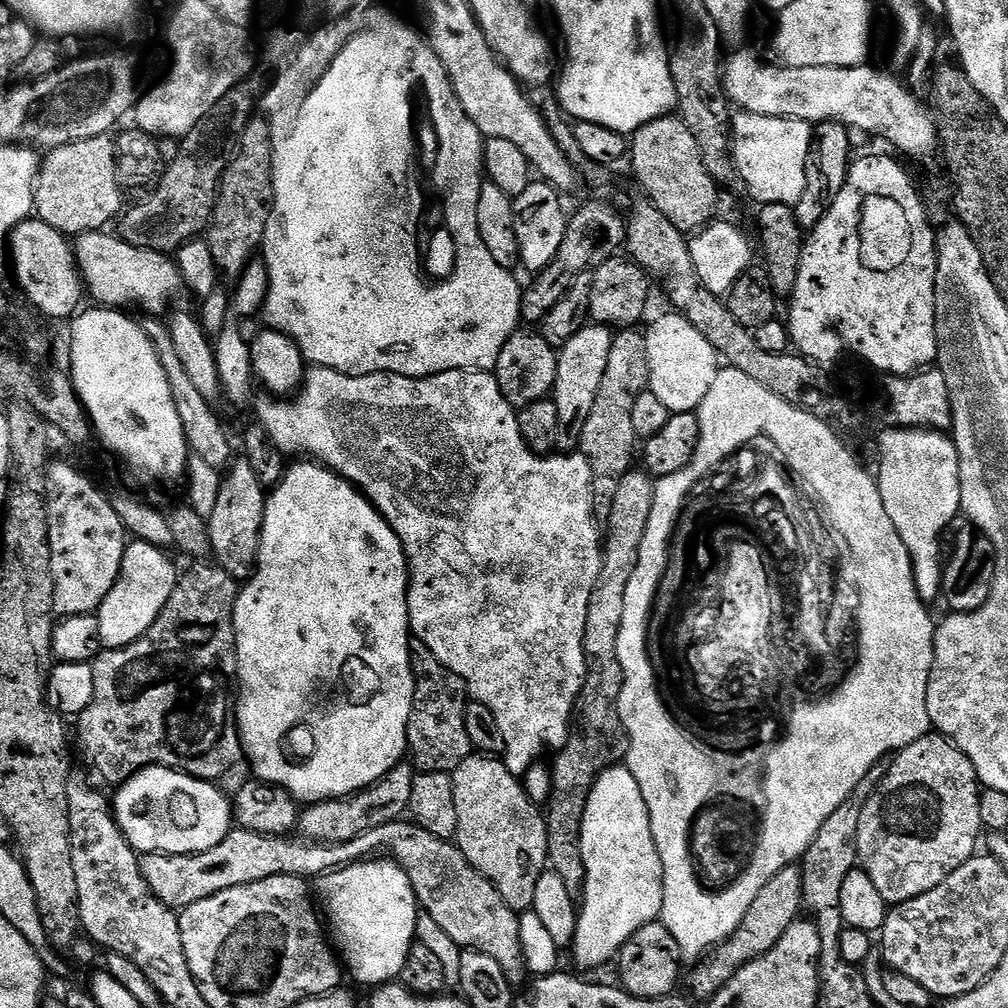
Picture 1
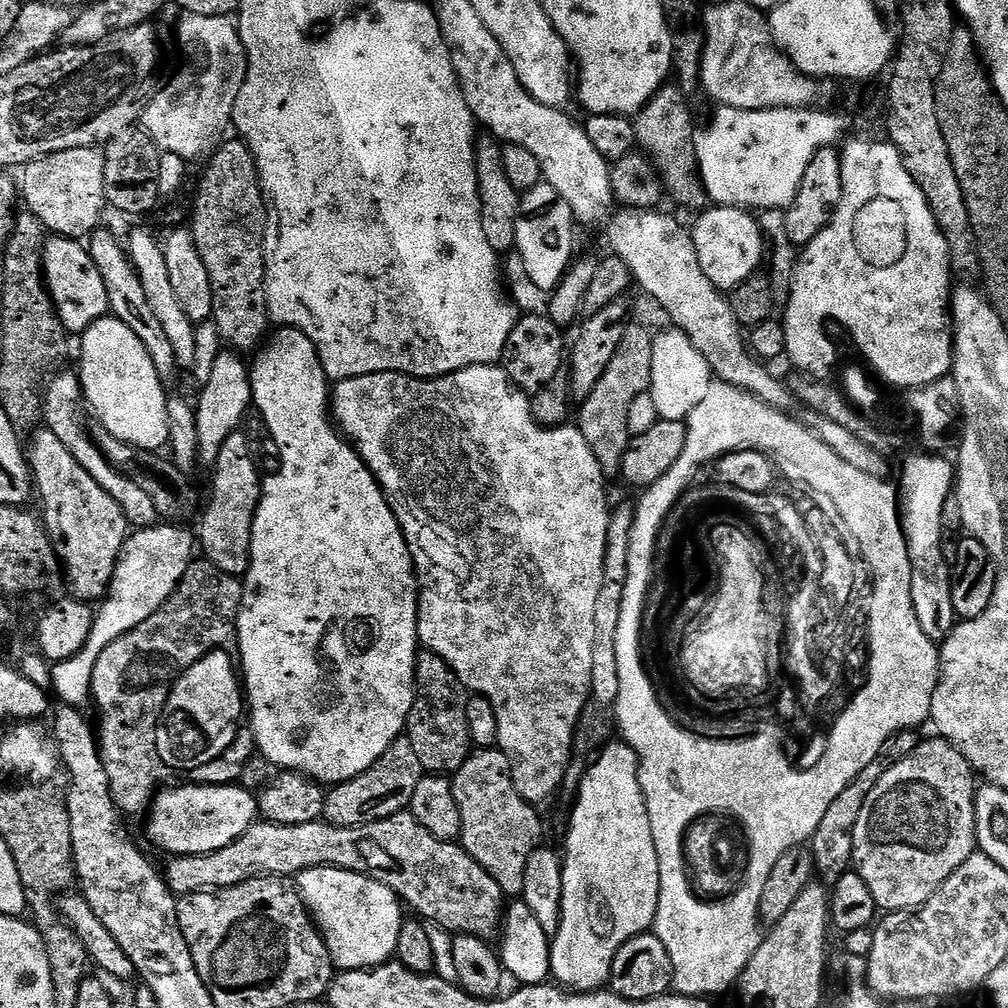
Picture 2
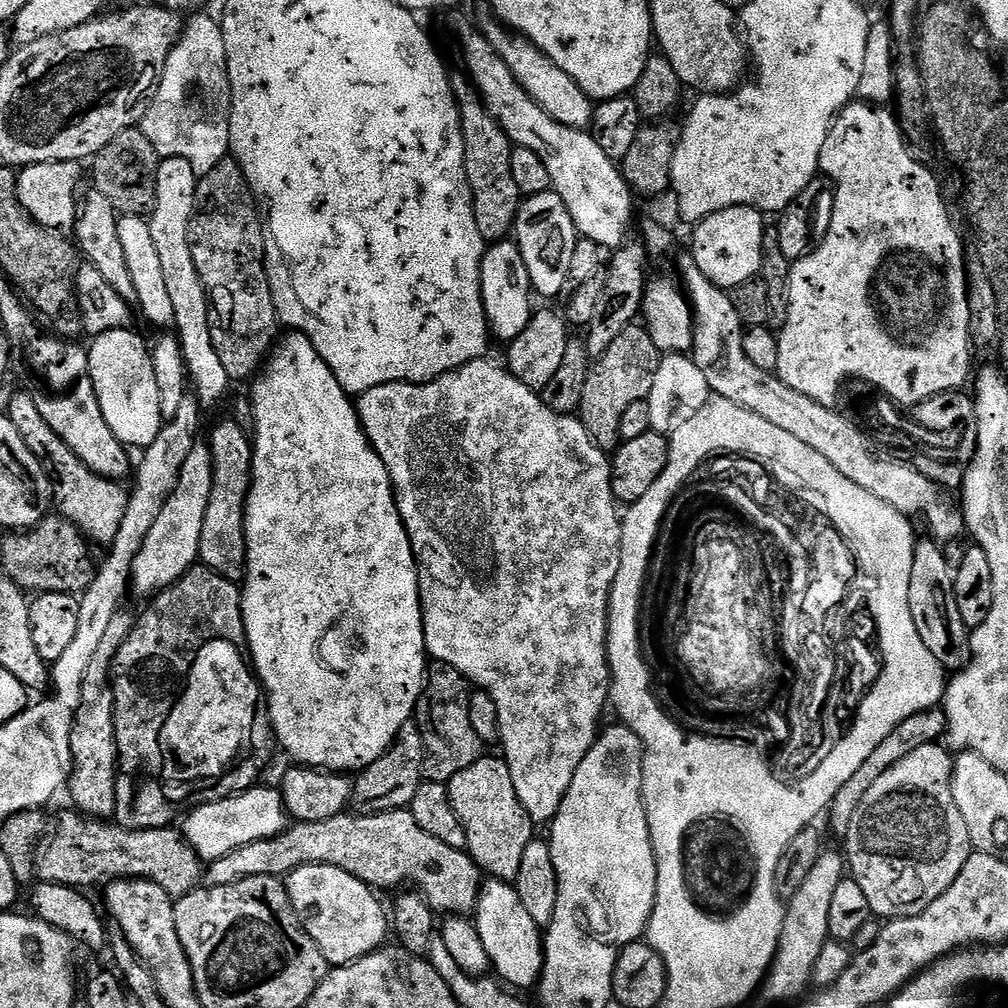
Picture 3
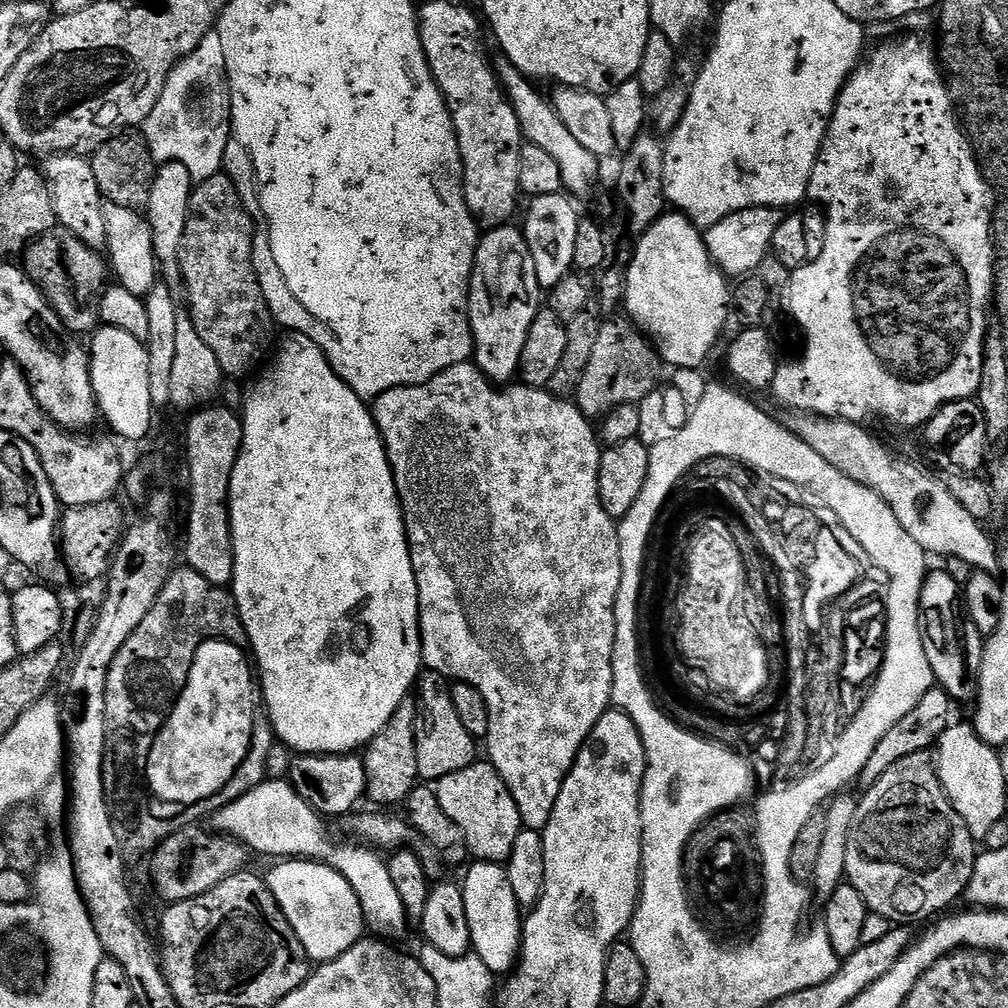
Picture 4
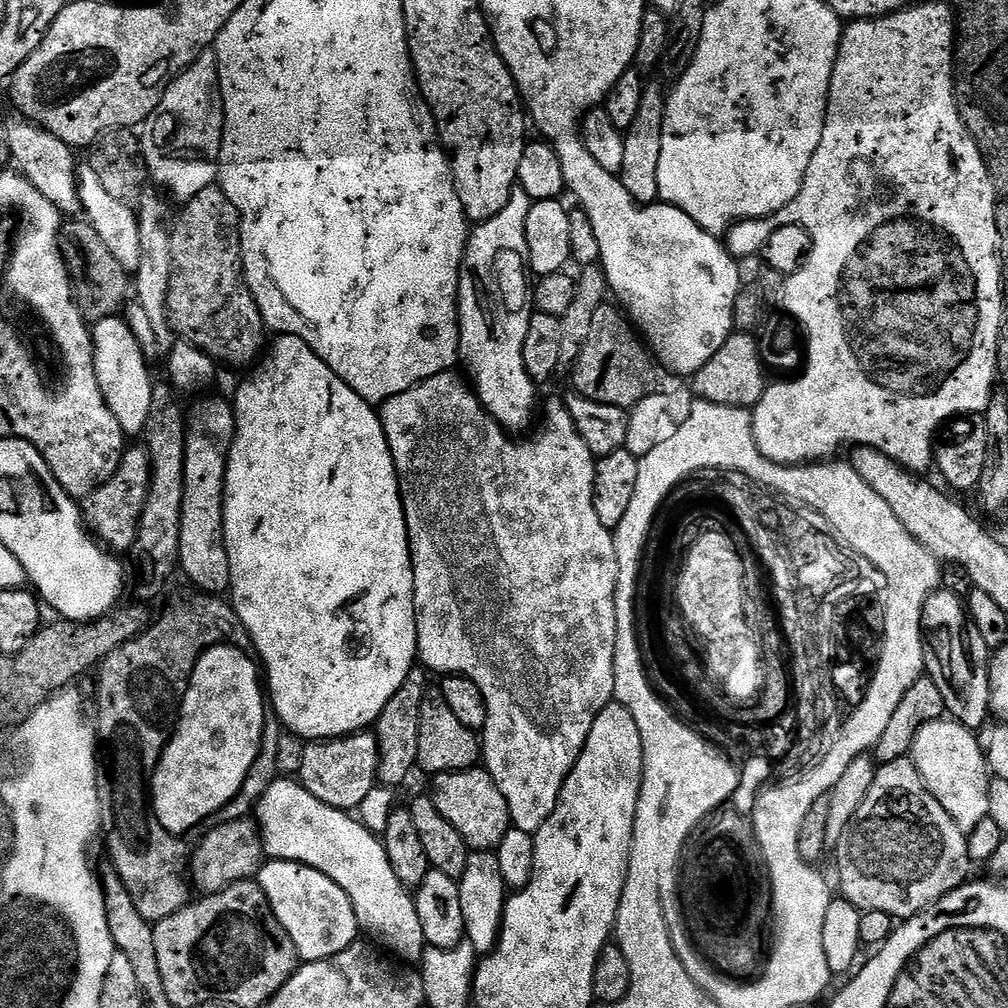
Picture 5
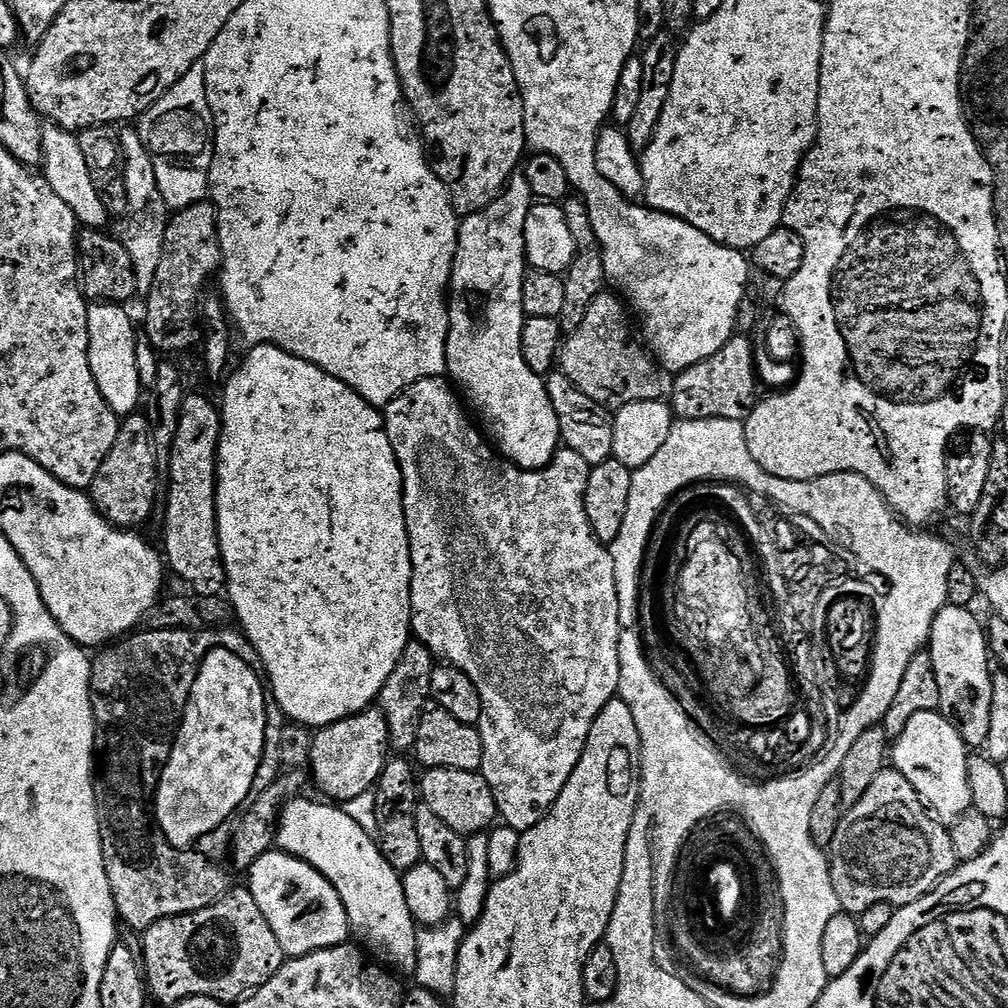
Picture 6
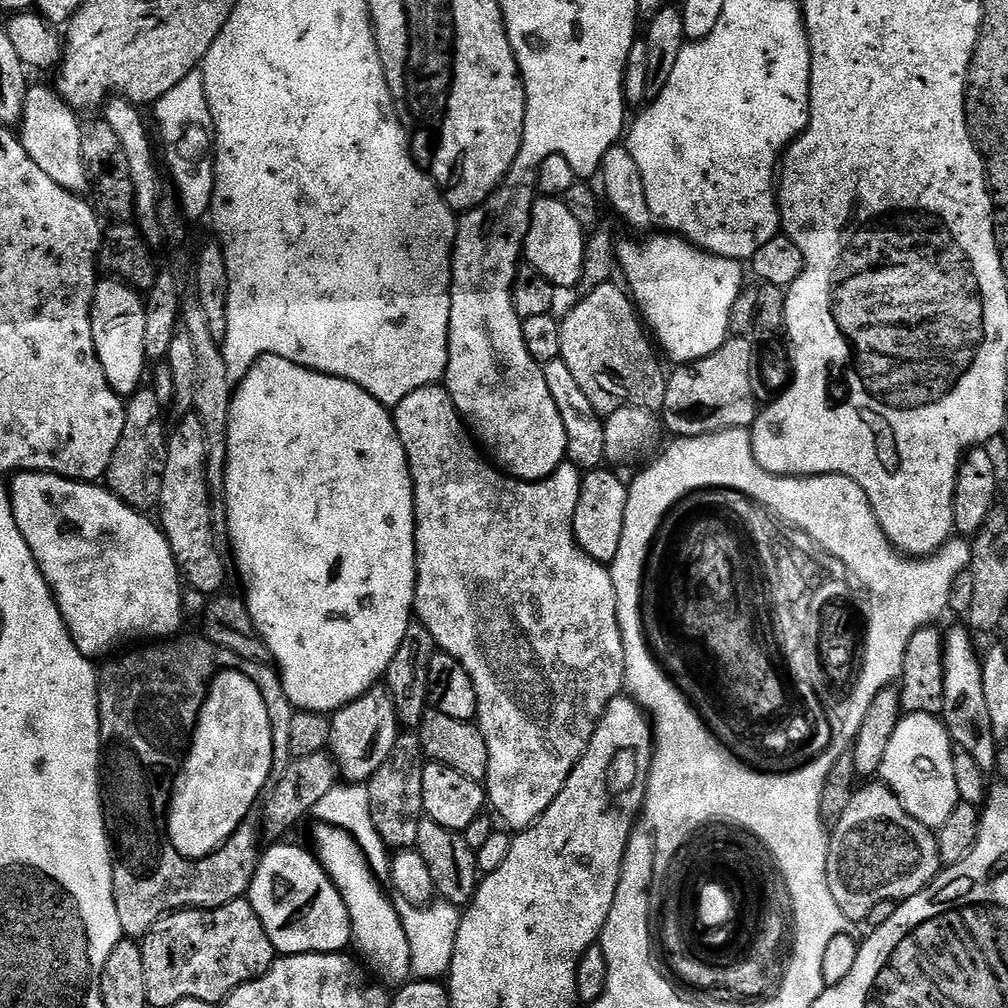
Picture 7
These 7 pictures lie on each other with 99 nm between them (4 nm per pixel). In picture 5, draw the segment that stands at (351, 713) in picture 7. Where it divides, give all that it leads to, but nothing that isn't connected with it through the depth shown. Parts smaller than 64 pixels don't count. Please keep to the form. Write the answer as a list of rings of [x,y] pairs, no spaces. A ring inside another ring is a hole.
[[[371,731],[353,732],[350,736],[337,736],[334,740],[317,740],[305,743],[302,750],[302,766],[298,773],[298,782],[318,802],[326,802],[326,806],[340,808],[343,812],[351,813],[359,809],[362,802],[366,802],[366,794],[377,787],[378,762],[380,761],[380,741]]]

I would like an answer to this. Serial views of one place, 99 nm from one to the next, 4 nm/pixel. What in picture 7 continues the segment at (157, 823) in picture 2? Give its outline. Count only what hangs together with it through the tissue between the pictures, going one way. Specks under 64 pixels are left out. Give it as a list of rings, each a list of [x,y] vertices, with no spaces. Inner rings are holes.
[[[320,822],[315,826],[317,828],[312,832],[312,840],[316,843],[314,855],[340,892],[348,917],[352,919],[351,947],[360,951],[361,961],[368,960],[367,967],[371,975],[381,985],[392,990],[403,988],[413,979],[413,974],[410,942],[406,942],[406,930],[400,921],[399,907],[395,903],[392,905],[393,897],[384,893],[380,885],[383,883],[372,871],[364,851],[350,833],[333,824]]]

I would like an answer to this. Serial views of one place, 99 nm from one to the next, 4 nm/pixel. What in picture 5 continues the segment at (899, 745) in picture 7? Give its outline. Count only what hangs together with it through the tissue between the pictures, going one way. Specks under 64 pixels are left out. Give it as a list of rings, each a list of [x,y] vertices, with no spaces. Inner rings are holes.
[[[945,718],[935,720],[914,738],[910,759],[916,765],[918,774],[922,774],[924,785],[938,798],[938,802],[958,822],[964,833],[974,830],[978,822],[988,819],[990,810],[990,773],[985,749],[976,741],[977,733],[962,726],[956,720]]]

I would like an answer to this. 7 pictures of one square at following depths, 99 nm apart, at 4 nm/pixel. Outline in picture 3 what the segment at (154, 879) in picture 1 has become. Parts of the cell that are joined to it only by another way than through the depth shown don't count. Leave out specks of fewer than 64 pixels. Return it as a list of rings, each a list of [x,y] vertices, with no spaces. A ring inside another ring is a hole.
[[[402,808],[369,816],[341,814],[322,822],[293,823],[276,836],[238,846],[238,850],[230,850],[230,854],[211,861],[202,880],[207,887],[213,888],[230,886],[251,876],[284,878],[304,864],[325,864],[346,870],[346,874],[358,878],[373,890],[411,886],[437,914],[475,913],[482,887],[480,868],[465,849],[438,842],[434,834],[426,834],[426,830],[414,822],[411,811]]]

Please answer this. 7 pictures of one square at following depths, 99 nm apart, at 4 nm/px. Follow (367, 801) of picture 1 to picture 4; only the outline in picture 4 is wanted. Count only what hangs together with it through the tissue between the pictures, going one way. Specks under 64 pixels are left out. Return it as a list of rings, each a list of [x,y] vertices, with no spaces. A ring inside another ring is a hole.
[[[409,698],[398,706],[396,716],[388,723],[381,732],[366,746],[362,759],[366,766],[366,793],[367,799],[373,800],[373,805],[388,806],[384,804],[403,805],[407,801],[408,795],[411,794],[418,786],[420,780],[420,771],[418,770],[418,750],[416,749],[416,729],[418,727],[418,704],[415,699]]]

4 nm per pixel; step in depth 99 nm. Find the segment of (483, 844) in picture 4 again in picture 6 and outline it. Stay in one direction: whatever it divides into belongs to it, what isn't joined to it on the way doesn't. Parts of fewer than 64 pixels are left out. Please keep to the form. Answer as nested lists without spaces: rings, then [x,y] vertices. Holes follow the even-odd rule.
[[[449,768],[427,769],[418,780],[418,796],[423,804],[434,810],[434,814],[438,814],[438,818],[442,818],[442,822],[446,822],[446,826],[450,826],[450,830],[465,838],[487,833],[498,820],[494,794],[486,778],[479,772]]]

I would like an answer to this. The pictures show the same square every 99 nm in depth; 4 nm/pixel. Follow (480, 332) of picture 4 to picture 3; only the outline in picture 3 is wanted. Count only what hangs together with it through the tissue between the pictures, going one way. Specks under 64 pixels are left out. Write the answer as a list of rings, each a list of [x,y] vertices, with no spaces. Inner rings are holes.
[[[505,238],[493,243],[485,251],[480,271],[482,282],[482,302],[486,310],[488,327],[491,335],[503,342],[511,342],[526,330],[526,322],[530,322],[534,311],[534,293],[530,282],[530,270],[526,270],[526,262],[522,258],[520,248],[511,239]]]

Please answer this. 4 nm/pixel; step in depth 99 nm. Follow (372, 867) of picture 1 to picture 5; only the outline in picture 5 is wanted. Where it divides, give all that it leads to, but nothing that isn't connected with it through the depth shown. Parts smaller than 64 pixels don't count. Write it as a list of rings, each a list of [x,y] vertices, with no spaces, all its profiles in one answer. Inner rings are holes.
[[[269,859],[261,867],[258,883],[266,894],[268,905],[272,907],[272,912],[278,918],[278,922],[282,922],[286,934],[290,934],[301,961],[325,960],[346,950],[351,944],[357,943],[360,923],[356,921],[354,906],[342,890],[342,886],[326,878],[326,874],[307,868],[305,864],[295,864],[293,860]]]

